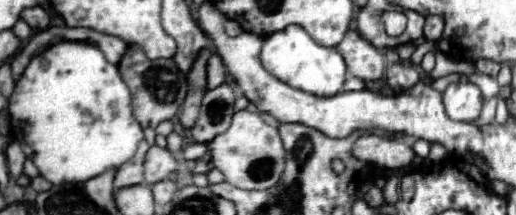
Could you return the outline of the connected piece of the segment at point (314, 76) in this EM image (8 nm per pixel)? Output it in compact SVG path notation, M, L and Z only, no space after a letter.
M288 26L280 32L274 32L264 38L262 46L262 64L270 74L274 74L278 80L286 82L288 86L294 86L298 90L306 90L308 94L318 94L320 98L334 96L342 92L344 80L346 80L346 62L342 62L342 56L336 48L324 48L318 46L302 26Z

